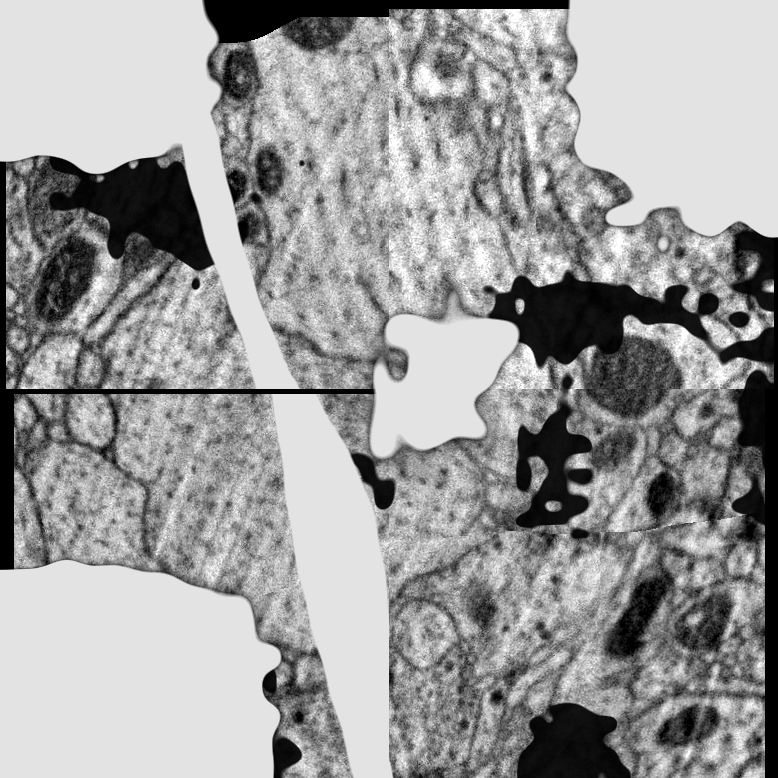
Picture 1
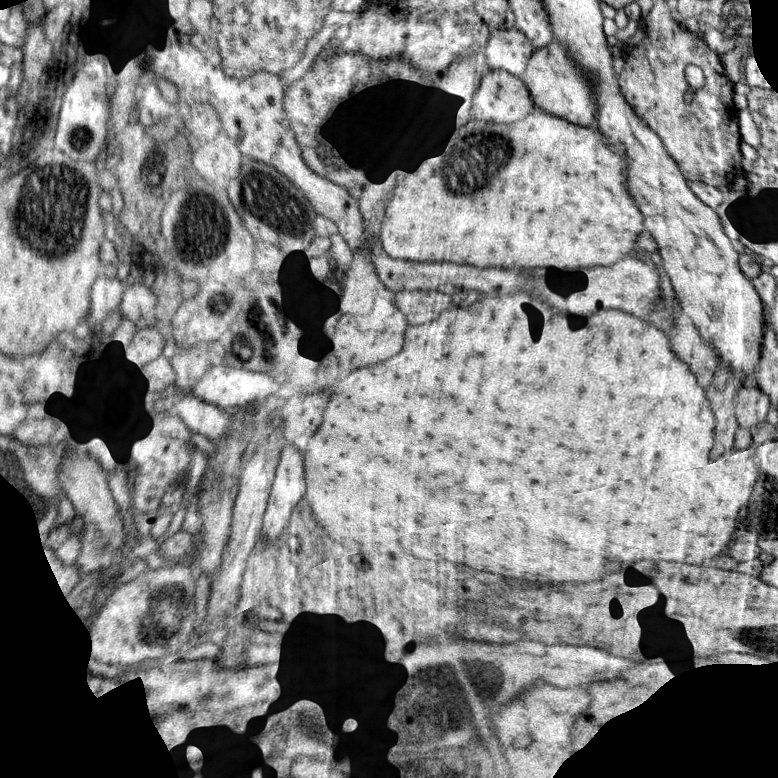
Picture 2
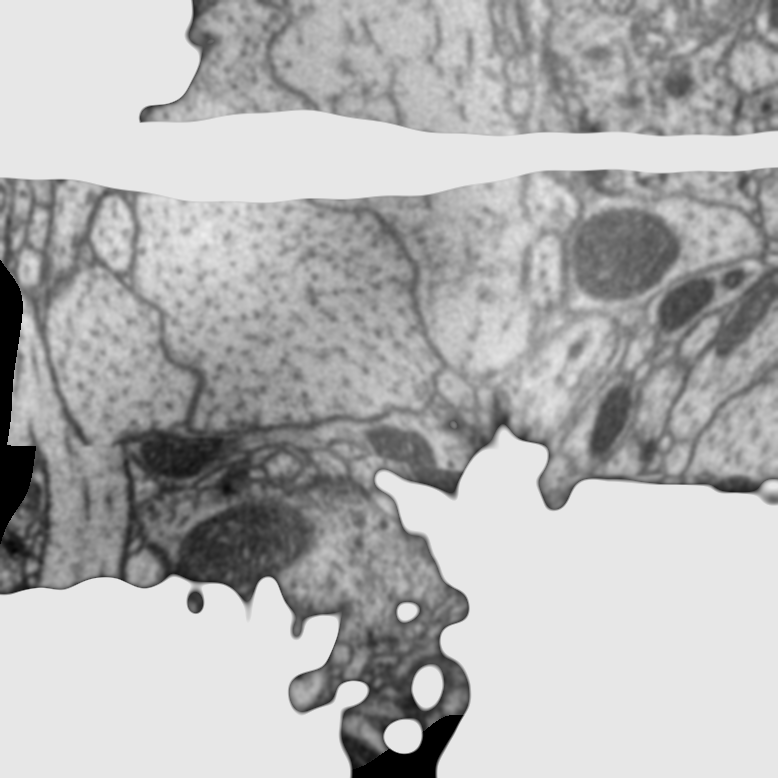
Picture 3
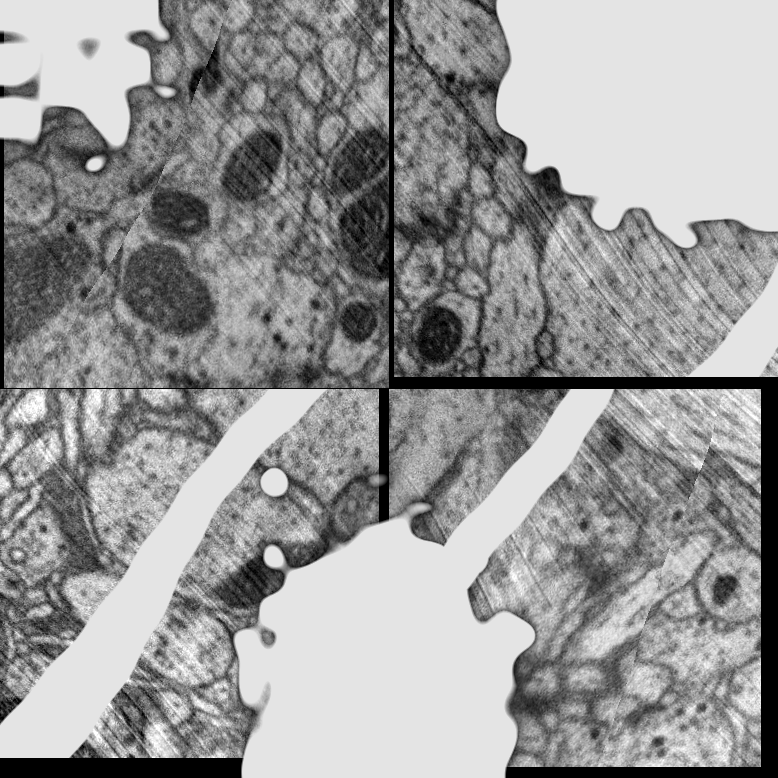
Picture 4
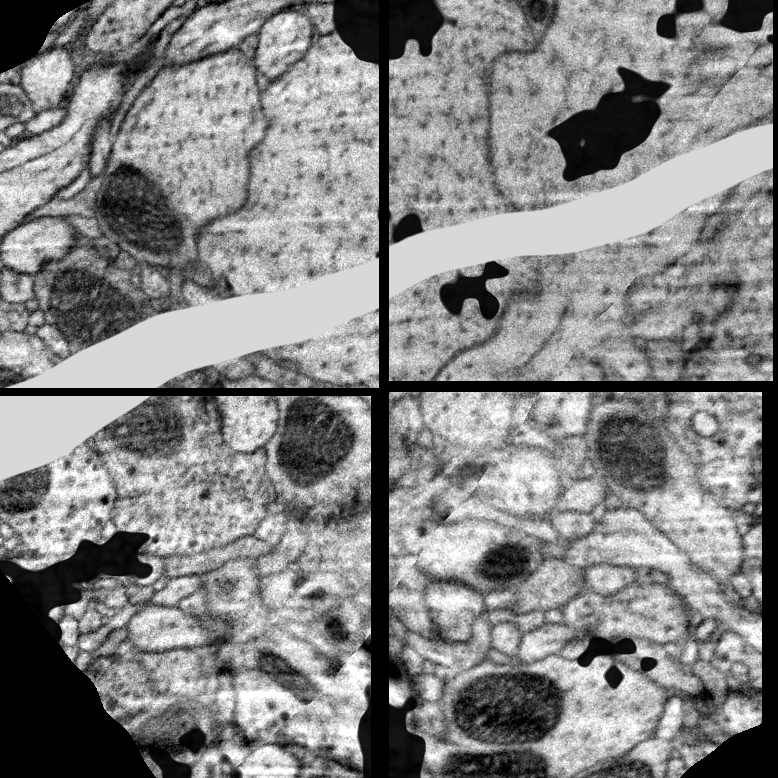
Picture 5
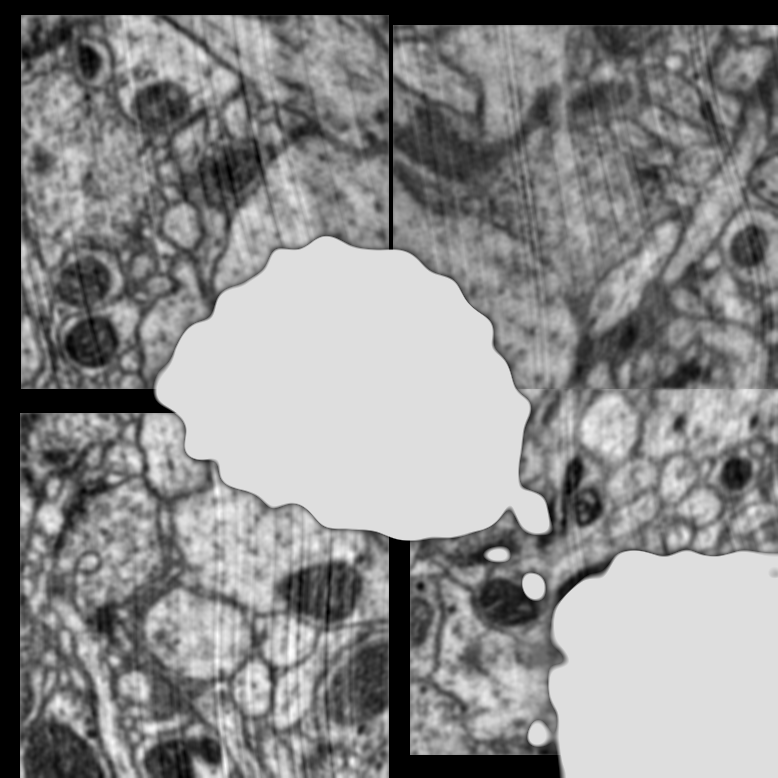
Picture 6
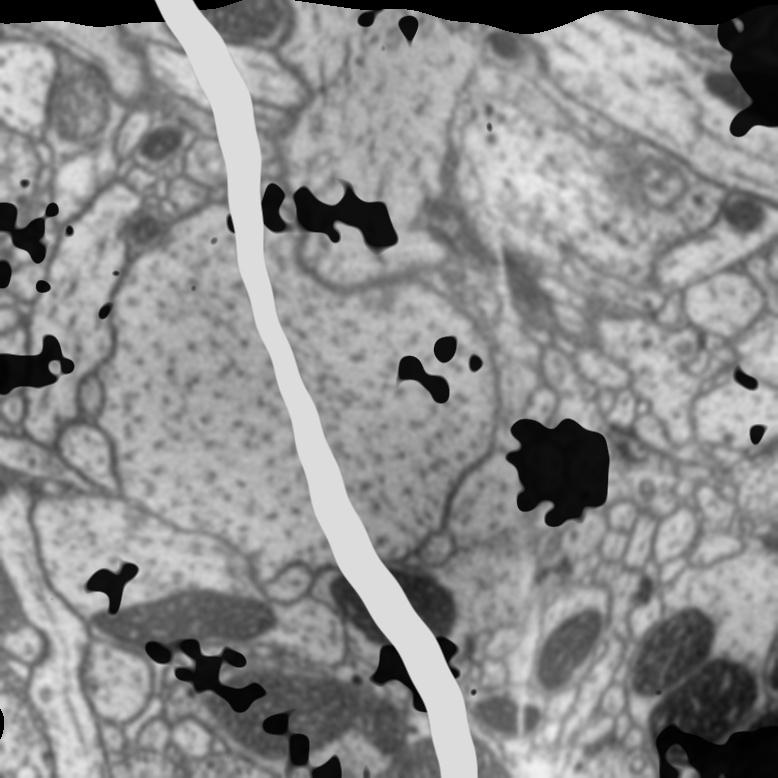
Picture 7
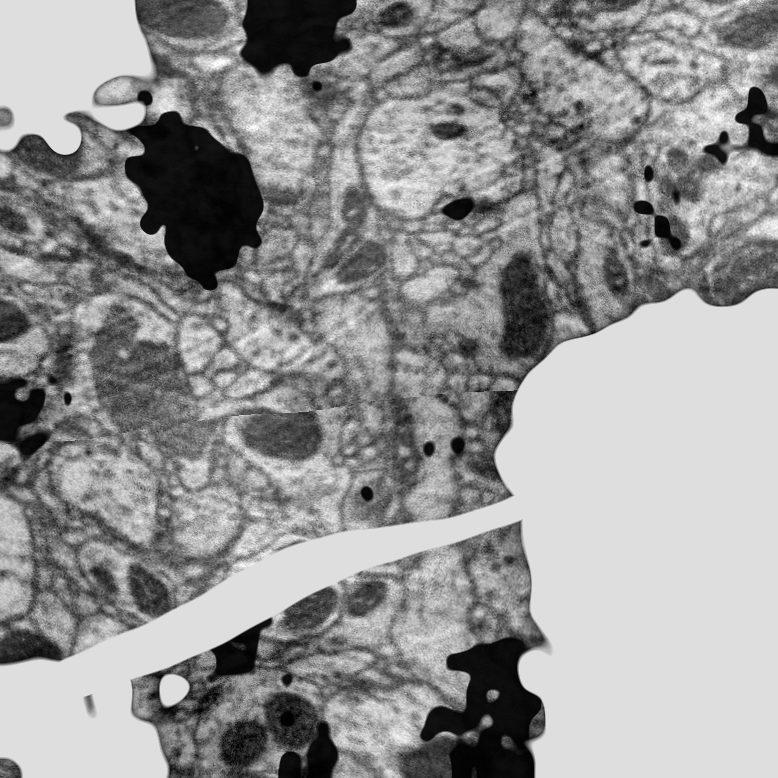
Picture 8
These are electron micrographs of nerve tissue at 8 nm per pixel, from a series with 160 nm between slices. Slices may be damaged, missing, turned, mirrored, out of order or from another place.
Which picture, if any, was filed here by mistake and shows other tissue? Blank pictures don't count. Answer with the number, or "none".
8

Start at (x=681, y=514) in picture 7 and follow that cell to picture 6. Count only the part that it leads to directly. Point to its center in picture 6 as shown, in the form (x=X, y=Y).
(x=704, y=506)

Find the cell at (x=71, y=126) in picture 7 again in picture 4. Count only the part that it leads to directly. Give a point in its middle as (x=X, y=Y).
(x=513, y=184)

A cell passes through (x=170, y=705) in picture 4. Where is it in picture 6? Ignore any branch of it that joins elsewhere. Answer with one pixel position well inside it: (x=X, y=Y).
(x=133, y=685)

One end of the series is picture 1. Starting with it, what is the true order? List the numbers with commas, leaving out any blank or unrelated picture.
1, 3, 5, 7, 4, 6, 2

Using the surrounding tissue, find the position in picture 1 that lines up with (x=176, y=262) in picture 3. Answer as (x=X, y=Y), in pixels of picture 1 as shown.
(x=177, y=438)

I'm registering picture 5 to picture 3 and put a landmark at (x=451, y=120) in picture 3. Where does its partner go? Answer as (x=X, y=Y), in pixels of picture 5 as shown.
(x=583, y=274)

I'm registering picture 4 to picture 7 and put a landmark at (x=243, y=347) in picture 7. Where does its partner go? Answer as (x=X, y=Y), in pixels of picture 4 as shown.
(x=650, y=280)

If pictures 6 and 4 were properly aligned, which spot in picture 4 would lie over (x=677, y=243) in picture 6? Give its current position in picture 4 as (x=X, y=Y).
(x=626, y=634)

